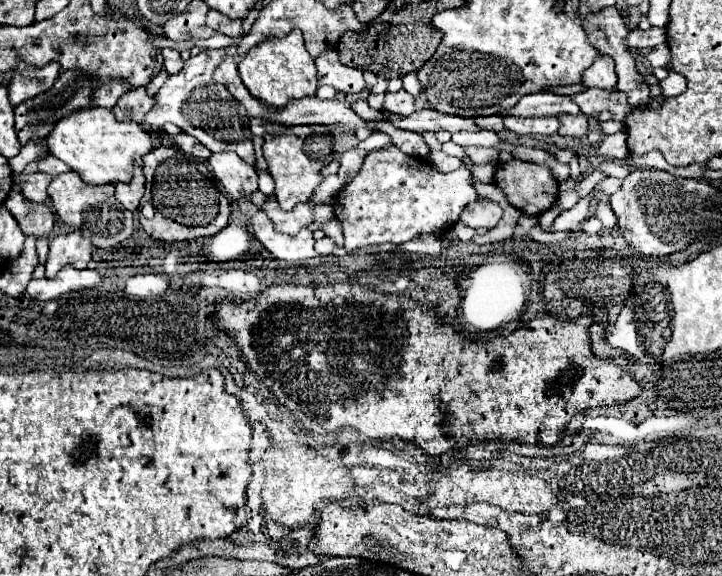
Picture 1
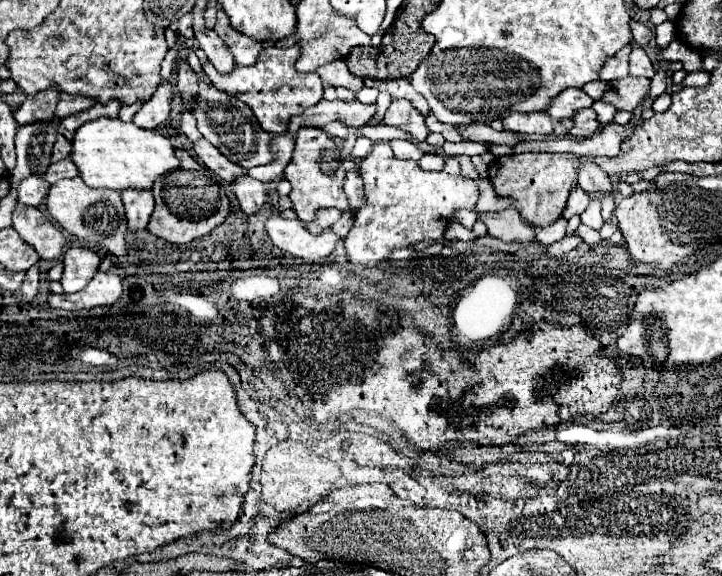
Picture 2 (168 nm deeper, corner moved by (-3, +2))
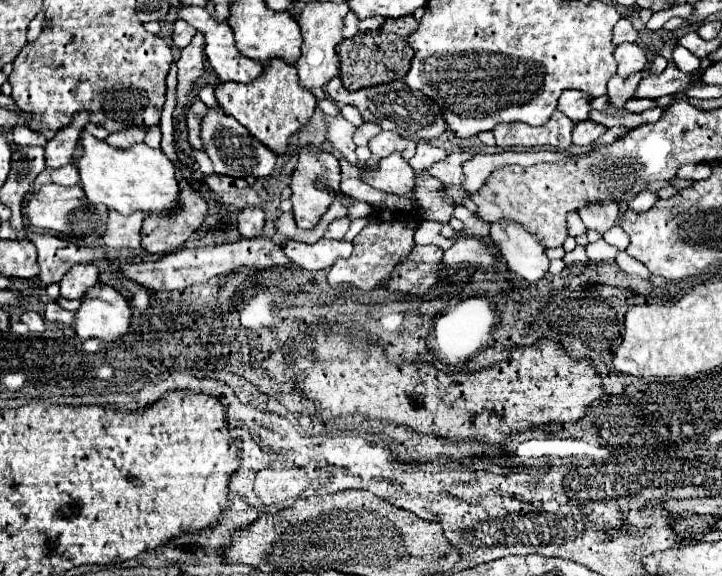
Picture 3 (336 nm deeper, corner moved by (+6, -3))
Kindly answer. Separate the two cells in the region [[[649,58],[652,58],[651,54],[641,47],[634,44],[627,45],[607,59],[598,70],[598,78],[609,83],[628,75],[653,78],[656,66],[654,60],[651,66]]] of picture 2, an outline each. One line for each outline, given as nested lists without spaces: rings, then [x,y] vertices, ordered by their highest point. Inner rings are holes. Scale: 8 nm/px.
[[[633,44],[623,47],[614,56],[610,56],[609,59],[603,64],[602,68],[598,70],[598,78],[603,82],[613,82],[620,78],[630,75],[629,54]]]
[[[634,45],[629,54],[630,75],[635,77],[653,78],[655,74],[654,60],[651,66],[651,54],[647,53],[641,47]]]

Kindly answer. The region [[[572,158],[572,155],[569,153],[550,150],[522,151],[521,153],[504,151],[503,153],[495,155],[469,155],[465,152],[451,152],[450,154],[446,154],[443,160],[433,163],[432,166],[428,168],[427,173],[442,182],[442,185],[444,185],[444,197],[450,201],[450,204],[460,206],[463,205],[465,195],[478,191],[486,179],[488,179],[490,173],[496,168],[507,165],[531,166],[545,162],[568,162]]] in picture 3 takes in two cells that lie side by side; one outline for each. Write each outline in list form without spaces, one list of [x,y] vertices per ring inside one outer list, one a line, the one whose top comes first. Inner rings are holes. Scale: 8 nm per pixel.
[[[504,151],[499,154],[473,155],[463,163],[465,188],[468,193],[476,192],[496,168],[507,165],[531,166],[545,162],[568,162],[573,157],[566,152],[541,151]]]
[[[451,152],[446,154],[443,160],[433,163],[427,170],[428,175],[442,182],[444,197],[453,206],[463,205],[464,197],[468,193],[465,188],[463,163],[472,156],[465,152]]]

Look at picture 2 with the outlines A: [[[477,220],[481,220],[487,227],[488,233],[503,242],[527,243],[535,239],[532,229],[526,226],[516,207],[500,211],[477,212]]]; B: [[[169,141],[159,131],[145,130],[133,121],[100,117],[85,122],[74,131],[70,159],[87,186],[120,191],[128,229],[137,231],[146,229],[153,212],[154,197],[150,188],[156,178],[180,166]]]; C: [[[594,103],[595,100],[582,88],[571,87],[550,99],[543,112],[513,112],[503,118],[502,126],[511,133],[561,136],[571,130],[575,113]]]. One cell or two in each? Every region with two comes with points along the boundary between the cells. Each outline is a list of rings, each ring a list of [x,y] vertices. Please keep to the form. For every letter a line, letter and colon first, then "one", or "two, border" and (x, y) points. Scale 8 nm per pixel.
A: one
B: two, border (149, 189), (129, 187), (120, 191)
C: two, border (542, 112), (553, 119), (571, 119)

